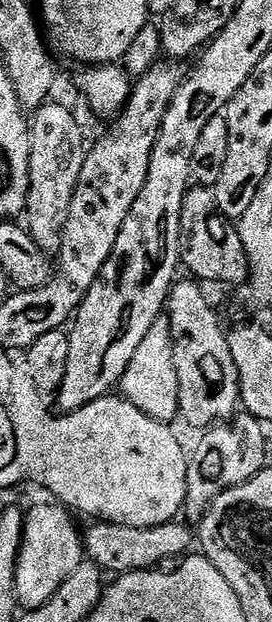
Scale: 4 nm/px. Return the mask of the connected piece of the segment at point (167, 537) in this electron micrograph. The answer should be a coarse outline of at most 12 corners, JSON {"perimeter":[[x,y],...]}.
{"perimeter":[[97,524],[85,559],[111,575],[182,554],[187,531]]}

